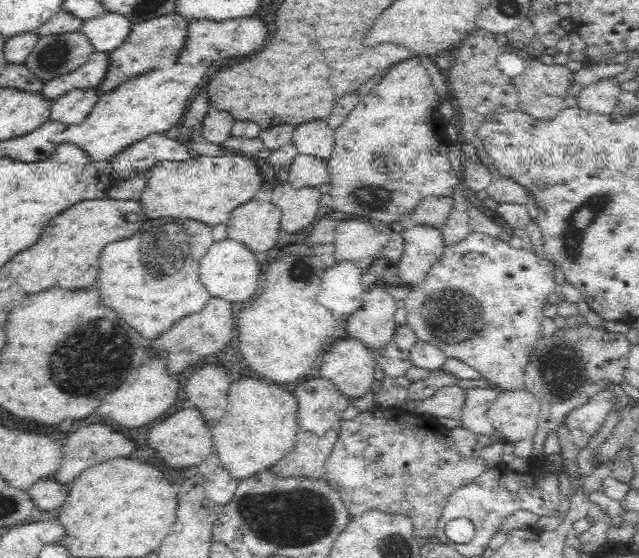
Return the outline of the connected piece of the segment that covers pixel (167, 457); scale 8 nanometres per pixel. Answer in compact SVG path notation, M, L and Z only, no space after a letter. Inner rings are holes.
M197 408L177 410L166 420L153 424L153 428L149 430L147 442L169 466L174 468L189 468L189 466L199 465L207 459L209 454L216 452L213 442L211 442L211 432Z

